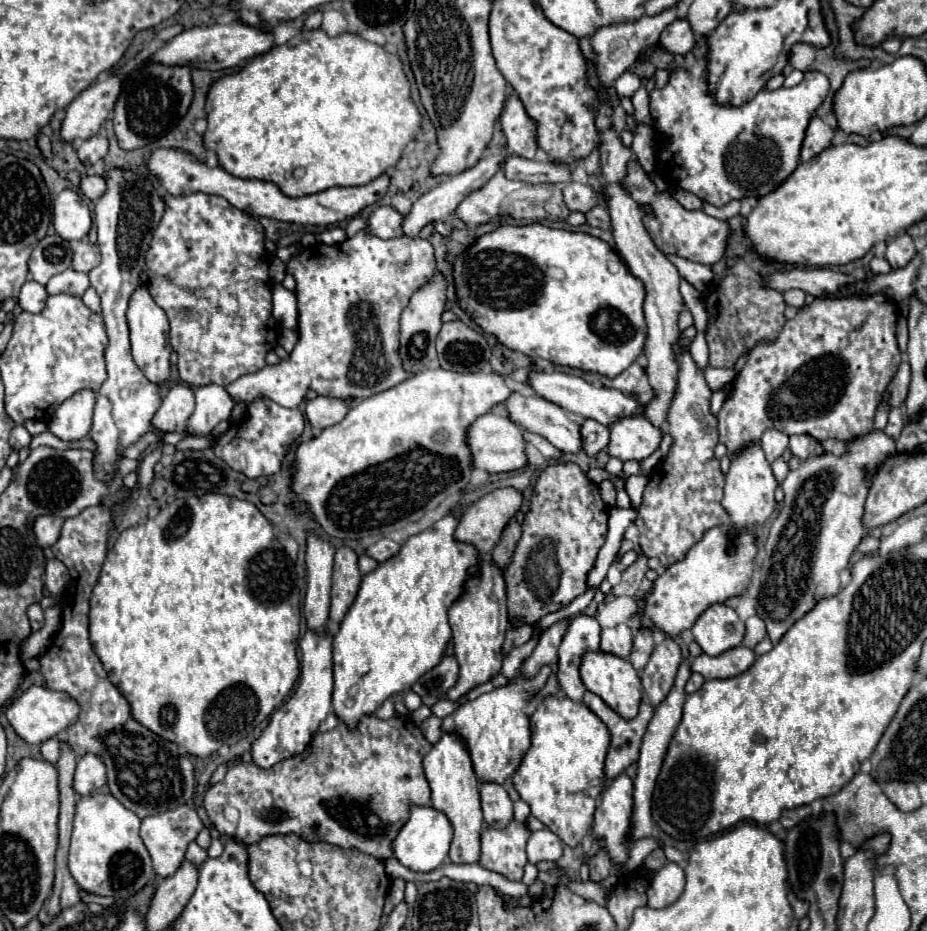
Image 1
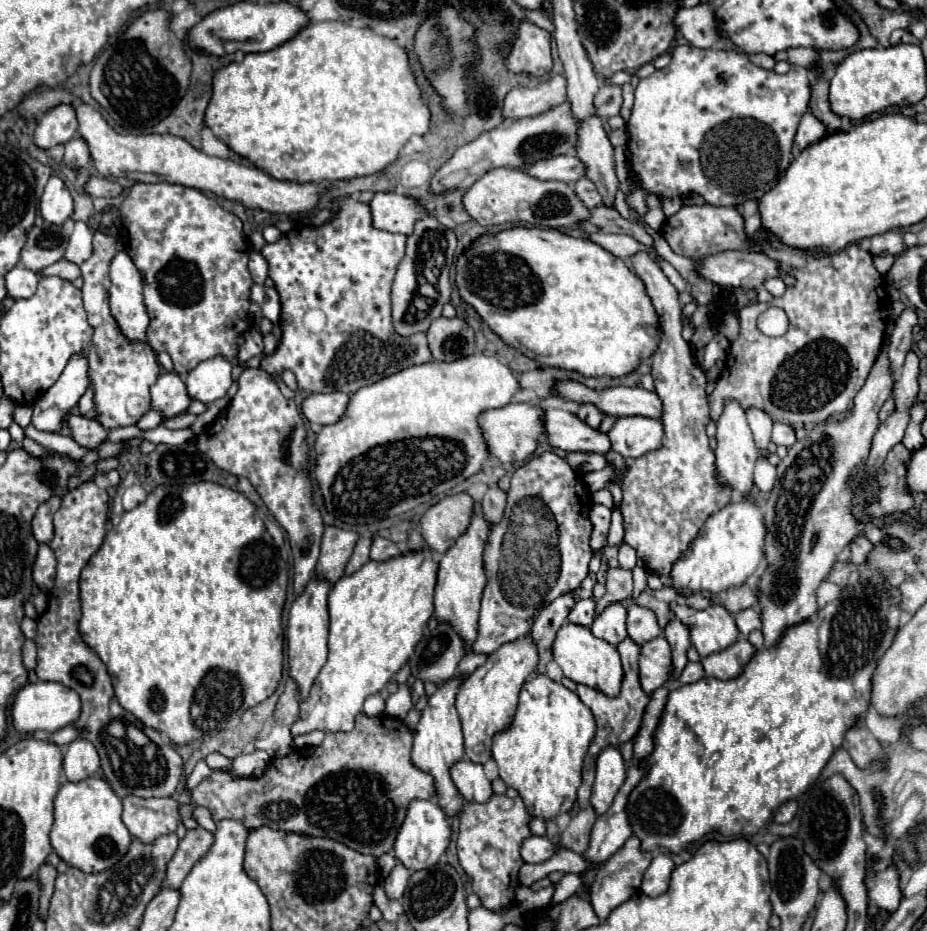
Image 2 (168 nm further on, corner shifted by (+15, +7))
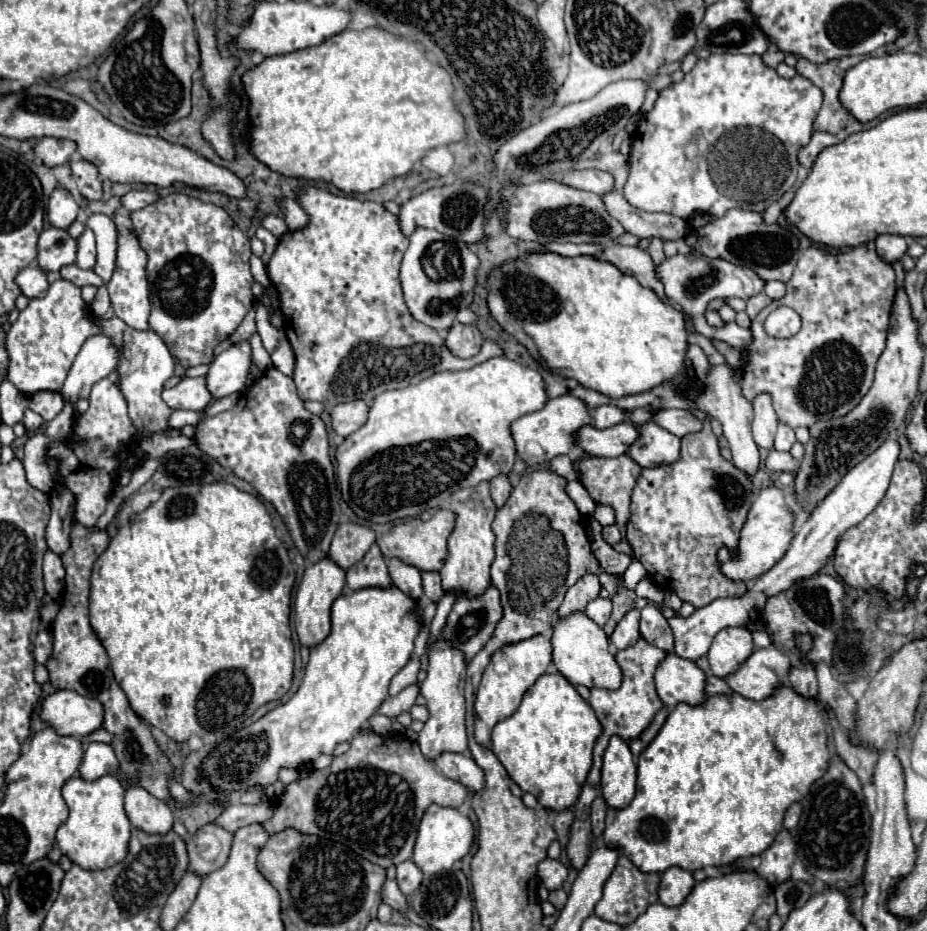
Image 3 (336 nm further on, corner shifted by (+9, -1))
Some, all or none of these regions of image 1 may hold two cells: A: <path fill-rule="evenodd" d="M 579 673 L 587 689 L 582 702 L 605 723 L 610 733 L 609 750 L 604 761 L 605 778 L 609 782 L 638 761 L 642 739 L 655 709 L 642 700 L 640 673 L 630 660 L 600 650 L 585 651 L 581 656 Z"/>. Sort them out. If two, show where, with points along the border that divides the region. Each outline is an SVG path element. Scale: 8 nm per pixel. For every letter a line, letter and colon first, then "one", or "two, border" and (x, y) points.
A: two, border (587, 690), (594, 692), (611, 708), (627, 719), (632, 718), (636, 714), (641, 699)

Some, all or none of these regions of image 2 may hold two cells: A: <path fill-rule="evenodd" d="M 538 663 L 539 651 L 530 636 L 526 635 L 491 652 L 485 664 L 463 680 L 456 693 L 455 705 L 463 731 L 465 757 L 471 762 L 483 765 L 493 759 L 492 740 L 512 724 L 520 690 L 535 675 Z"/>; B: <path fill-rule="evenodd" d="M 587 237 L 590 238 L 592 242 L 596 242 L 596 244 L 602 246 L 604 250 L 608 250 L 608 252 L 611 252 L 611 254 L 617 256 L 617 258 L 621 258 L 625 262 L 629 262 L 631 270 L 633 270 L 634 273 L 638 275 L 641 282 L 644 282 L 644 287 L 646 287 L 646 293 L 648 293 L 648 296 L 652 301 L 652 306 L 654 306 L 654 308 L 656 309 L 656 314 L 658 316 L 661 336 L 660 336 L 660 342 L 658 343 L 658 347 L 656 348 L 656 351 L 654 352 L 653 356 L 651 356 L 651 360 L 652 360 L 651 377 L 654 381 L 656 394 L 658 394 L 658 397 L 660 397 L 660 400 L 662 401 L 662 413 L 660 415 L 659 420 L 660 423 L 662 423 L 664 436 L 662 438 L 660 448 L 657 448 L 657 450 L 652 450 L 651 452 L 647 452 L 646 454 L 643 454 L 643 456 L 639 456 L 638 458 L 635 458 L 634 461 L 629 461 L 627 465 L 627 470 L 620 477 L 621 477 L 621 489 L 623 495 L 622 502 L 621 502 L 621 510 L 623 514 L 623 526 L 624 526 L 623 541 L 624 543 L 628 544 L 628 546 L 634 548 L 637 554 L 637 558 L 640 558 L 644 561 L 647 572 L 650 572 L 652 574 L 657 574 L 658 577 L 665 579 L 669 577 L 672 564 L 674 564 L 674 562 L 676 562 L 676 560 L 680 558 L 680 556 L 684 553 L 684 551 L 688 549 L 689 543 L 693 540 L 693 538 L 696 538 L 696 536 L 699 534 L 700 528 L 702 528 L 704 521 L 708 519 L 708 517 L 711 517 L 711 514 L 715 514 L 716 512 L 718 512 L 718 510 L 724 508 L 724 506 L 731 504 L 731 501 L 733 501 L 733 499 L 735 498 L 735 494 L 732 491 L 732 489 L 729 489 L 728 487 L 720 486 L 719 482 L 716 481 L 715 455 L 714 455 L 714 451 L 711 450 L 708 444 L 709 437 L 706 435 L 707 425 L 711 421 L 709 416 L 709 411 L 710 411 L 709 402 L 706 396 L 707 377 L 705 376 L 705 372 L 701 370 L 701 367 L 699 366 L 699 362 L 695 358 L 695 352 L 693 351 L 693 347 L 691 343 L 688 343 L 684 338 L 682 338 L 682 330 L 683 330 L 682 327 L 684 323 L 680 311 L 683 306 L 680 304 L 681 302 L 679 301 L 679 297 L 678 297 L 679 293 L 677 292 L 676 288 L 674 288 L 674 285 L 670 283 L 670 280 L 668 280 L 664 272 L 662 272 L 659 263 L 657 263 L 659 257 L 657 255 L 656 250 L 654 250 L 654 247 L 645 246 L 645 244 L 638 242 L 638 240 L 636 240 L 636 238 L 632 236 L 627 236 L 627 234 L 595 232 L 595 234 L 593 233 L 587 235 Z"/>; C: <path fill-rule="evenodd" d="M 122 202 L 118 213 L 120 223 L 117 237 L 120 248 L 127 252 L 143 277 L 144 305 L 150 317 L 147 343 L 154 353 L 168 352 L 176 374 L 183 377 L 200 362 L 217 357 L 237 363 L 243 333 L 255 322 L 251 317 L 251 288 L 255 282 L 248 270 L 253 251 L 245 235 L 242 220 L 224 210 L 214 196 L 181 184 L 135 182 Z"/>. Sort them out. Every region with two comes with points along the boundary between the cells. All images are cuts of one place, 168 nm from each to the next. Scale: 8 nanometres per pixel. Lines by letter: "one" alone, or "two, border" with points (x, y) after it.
A: one
B: two, border (656, 261), (645, 251), (641, 251), (636, 253), (629, 262)
C: one

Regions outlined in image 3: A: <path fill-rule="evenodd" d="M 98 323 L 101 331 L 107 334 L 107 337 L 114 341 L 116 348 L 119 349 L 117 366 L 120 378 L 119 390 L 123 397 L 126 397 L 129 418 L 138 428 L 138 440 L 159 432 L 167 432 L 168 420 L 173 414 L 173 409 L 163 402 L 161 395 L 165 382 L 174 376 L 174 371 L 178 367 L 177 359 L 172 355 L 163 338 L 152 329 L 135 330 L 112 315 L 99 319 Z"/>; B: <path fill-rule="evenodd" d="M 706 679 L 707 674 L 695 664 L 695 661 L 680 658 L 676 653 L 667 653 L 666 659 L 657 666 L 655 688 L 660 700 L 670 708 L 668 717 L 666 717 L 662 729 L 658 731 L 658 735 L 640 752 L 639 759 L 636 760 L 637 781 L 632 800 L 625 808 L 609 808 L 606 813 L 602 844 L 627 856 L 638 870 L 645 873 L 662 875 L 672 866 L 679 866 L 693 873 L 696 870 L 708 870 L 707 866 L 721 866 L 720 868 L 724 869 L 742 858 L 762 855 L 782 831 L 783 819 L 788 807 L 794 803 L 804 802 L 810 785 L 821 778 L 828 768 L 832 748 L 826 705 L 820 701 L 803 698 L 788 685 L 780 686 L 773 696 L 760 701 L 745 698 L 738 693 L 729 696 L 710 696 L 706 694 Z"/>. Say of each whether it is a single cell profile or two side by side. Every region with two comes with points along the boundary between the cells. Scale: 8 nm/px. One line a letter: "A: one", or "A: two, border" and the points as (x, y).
A: one
B: two, border (707, 695), (699, 705), (693, 706), (681, 702), (670, 708)

